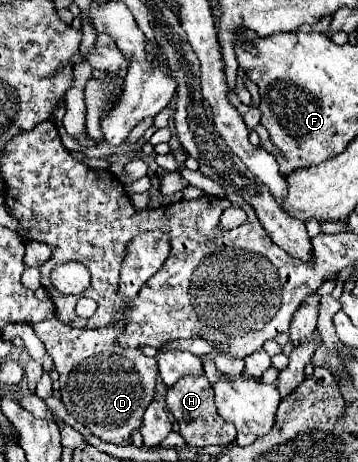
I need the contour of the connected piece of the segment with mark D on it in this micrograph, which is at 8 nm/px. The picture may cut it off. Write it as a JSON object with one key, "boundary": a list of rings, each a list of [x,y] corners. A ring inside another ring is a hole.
{"boundary":[[[124,312],[118,314],[116,322],[94,330],[78,330],[62,324],[58,318],[32,324],[60,374],[60,392],[68,414],[84,424],[94,436],[114,444],[126,444],[130,434],[140,428],[144,410],[154,400],[158,378],[158,364],[154,358],[144,356],[140,348],[124,348],[118,344],[124,326]]]}

